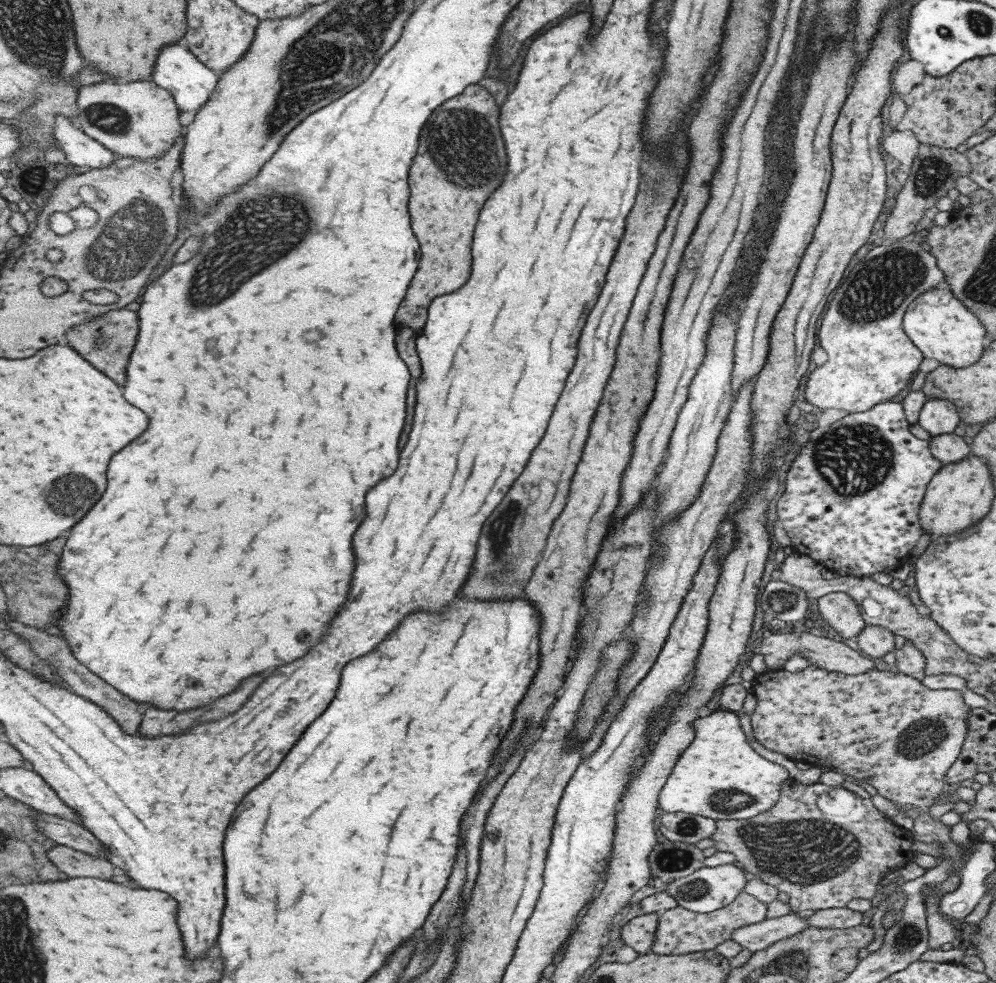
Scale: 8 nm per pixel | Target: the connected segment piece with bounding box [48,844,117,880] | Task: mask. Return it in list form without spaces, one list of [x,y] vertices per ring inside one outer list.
[[[58,844],[50,850],[48,857],[57,869],[73,878],[93,876],[111,880],[117,871],[111,861],[75,850],[70,846]]]

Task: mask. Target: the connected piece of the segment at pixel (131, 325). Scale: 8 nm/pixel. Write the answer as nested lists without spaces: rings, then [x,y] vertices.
[[[127,309],[112,310],[93,320],[90,324],[77,326],[68,330],[66,334],[67,343],[71,343],[80,351],[93,366],[97,366],[99,370],[105,370],[105,374],[109,374],[109,378],[113,378],[115,382],[121,382],[121,386],[125,386],[127,382],[127,364],[131,358],[131,352],[135,350],[135,344],[139,338],[140,315],[137,311]]]

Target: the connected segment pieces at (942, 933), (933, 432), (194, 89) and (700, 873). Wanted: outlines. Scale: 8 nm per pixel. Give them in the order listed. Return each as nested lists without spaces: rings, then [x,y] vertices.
[[[929,895],[924,898],[924,907],[926,914],[926,928],[928,930],[928,948],[935,950],[942,944],[952,942],[955,938],[955,924],[943,918],[943,913],[938,907],[938,898],[935,895]]]
[[[929,397],[922,402],[916,423],[932,437],[953,433],[953,429],[961,423],[961,420],[951,401]]]
[[[181,44],[165,46],[165,50],[161,50],[161,62],[157,62],[152,80],[173,93],[181,112],[199,110],[212,97],[220,83],[220,77],[215,75],[215,71],[201,62],[192,50],[187,50]]]
[[[735,863],[701,867],[687,876],[676,878],[666,884],[666,893],[673,898],[676,906],[695,913],[708,913],[729,904],[739,894],[748,880],[748,875]]]

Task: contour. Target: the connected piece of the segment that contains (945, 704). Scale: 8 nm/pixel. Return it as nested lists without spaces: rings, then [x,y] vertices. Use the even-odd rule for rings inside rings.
[[[809,665],[805,667],[804,670],[795,673],[789,673],[781,669],[778,671],[763,671],[761,674],[756,674],[755,678],[752,680],[750,692],[753,693],[755,699],[757,700],[754,713],[750,716],[750,725],[754,732],[755,741],[757,741],[761,747],[782,754],[794,762],[801,761],[805,762],[805,764],[809,764],[809,766],[829,768],[831,770],[841,772],[841,774],[852,776],[854,779],[861,779],[867,782],[867,784],[873,786],[873,788],[875,788],[878,794],[883,796],[883,798],[887,798],[887,800],[898,804],[898,806],[902,806],[903,809],[905,806],[912,806],[914,809],[921,809],[921,811],[903,812],[905,817],[909,817],[911,818],[911,821],[913,821],[913,826],[909,830],[913,840],[927,844],[938,842],[938,844],[940,844],[940,848],[942,848],[942,853],[935,856],[937,863],[943,860],[943,858],[950,860],[949,876],[947,876],[943,882],[931,885],[931,887],[933,887],[936,894],[946,894],[946,892],[948,893],[956,888],[961,881],[961,870],[964,865],[964,860],[966,860],[966,858],[976,849],[978,843],[977,839],[979,839],[979,836],[971,835],[970,840],[972,840],[972,842],[970,841],[964,847],[955,845],[955,842],[952,842],[949,837],[950,828],[945,826],[945,824],[942,824],[939,820],[933,820],[931,816],[928,816],[926,809],[934,804],[935,798],[937,798],[939,794],[944,792],[947,785],[944,781],[945,773],[955,762],[955,759],[958,758],[963,740],[965,740],[965,734],[967,734],[965,718],[969,716],[969,710],[971,709],[967,708],[967,706],[963,703],[961,692],[953,690],[929,690],[929,688],[925,688],[919,680],[899,672],[885,672],[885,670],[881,670],[881,672],[879,672],[879,670],[875,669],[867,670],[867,672],[863,672],[863,674],[845,675],[842,673],[825,671],[812,665]]]

